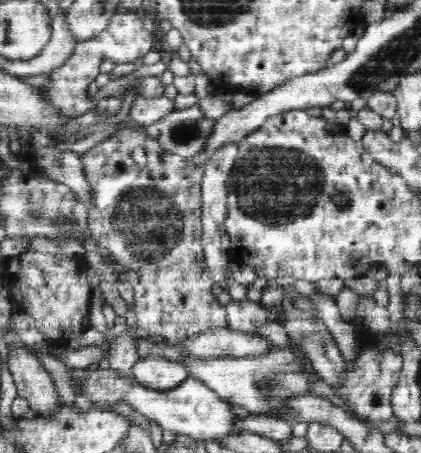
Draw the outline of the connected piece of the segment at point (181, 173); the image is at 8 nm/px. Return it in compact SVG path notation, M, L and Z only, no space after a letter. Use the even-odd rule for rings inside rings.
M124 126L123 129L115 131L105 141L99 142L80 156L82 159L82 170L90 181L92 187L92 206L88 208L88 228L91 231L91 236L96 240L97 247L108 250L108 255L112 257L114 263L122 265L127 270L138 273L139 283L134 286L134 304L136 312L136 320L138 321L138 329L148 334L156 334L159 336L160 343L164 342L166 345L177 343L180 339L192 334L206 332L206 330L228 329L228 318L225 307L220 305L218 296L213 296L212 286L215 284L209 276L209 269L205 262L205 253L201 238L203 234L203 226L201 223L201 206L202 198L202 183L205 175L204 166L195 166L191 159L182 158L177 154L170 154L166 152L161 144L155 139L148 136L142 129L132 129L129 126ZM142 146L144 148L144 165L139 167L134 161L134 150Z

